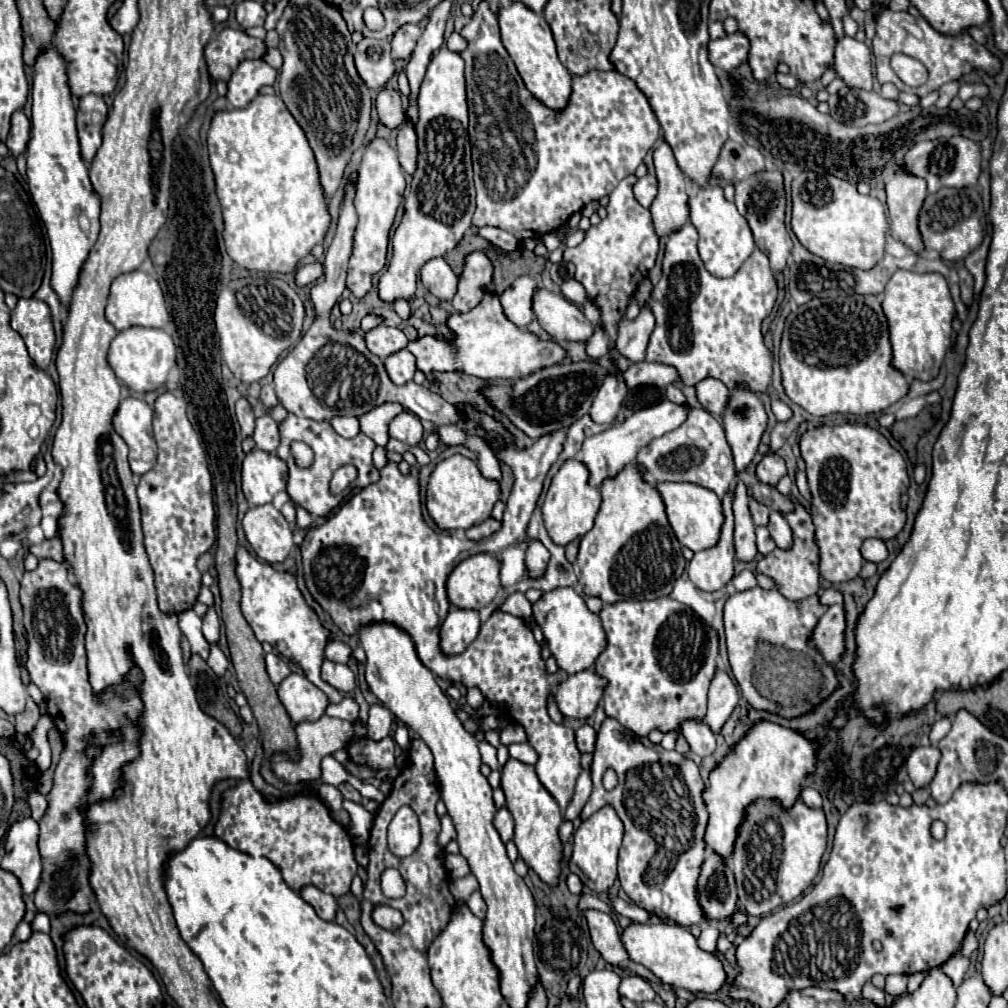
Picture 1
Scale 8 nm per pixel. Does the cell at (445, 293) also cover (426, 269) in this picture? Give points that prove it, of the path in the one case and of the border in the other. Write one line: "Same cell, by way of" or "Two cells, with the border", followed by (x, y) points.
Same cell, by way of (436, 279)

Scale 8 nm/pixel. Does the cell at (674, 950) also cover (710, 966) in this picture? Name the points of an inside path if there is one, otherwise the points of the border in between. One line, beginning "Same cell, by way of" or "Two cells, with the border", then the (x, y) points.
Same cell, by way of (691, 962)

